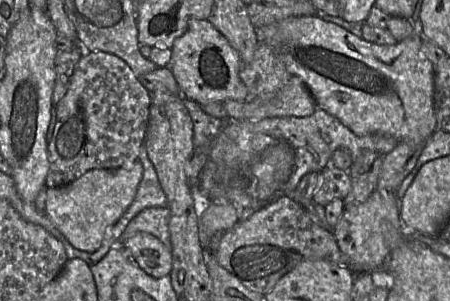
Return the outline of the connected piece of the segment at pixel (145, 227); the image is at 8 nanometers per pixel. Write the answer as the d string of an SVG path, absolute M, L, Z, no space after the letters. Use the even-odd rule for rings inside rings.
M150 207L139 212L127 225L118 244L139 232L157 237L172 252L169 232L170 209L168 207Z

